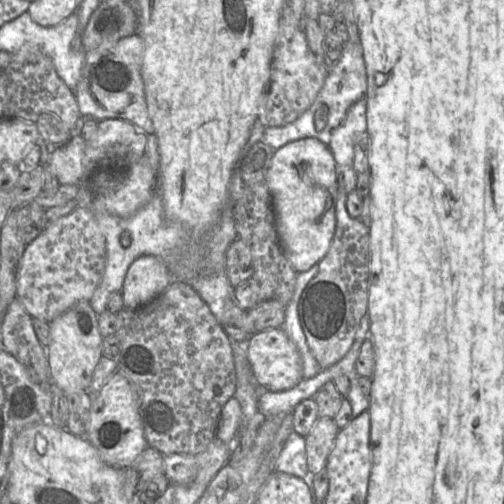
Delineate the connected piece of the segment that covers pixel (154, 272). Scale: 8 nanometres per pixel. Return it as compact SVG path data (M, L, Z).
M142 255L130 265L121 294L124 307L139 308L162 293L173 281L173 277L160 258Z

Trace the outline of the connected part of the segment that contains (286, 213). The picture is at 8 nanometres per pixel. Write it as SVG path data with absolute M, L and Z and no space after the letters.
M303 138L285 144L274 151L266 173L266 184L271 194L279 242L289 263L297 273L318 265L329 250L336 225L337 166L330 150L316 138Z

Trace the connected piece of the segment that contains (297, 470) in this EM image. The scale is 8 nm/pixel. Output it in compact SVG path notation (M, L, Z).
M292 432L275 464L275 471L304 479L312 491L313 474L307 467L305 437Z

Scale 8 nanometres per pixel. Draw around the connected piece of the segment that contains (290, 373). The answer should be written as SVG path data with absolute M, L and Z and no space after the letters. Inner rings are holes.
M282 328L252 334L246 345L247 358L257 386L271 392L291 389L303 380L303 361L293 342Z

